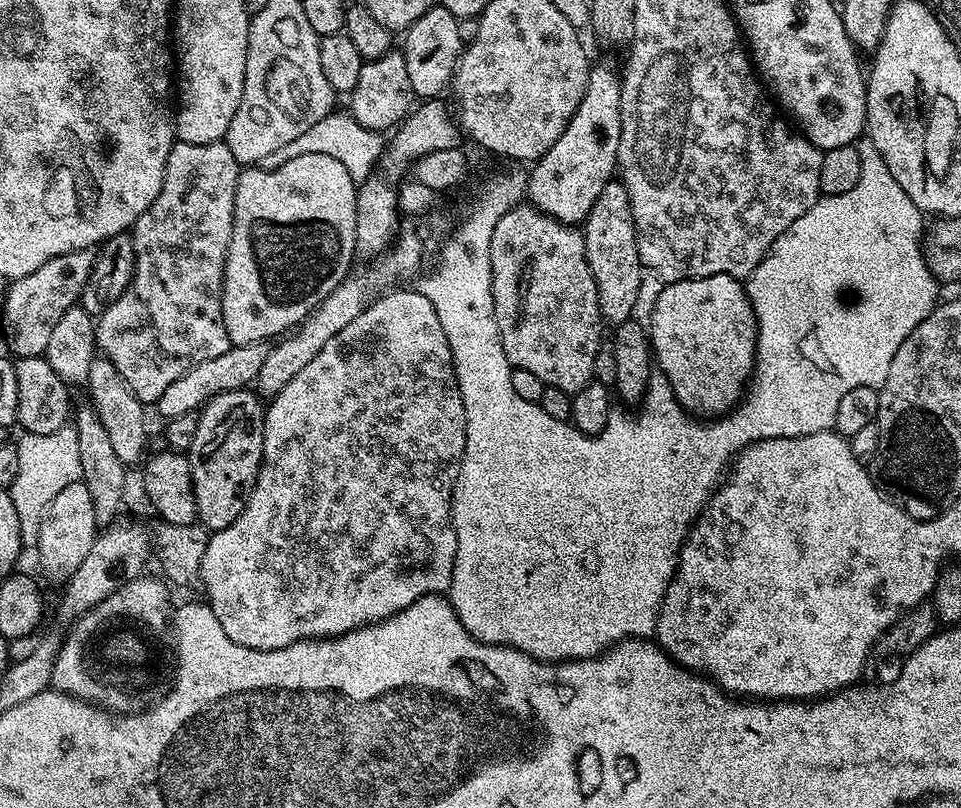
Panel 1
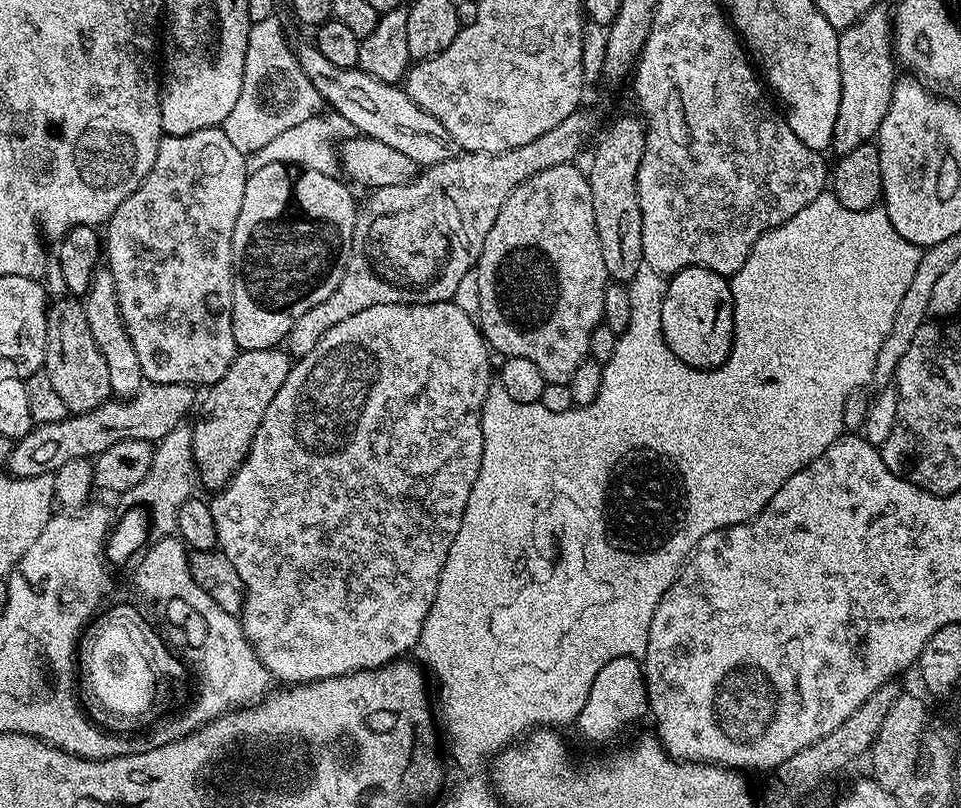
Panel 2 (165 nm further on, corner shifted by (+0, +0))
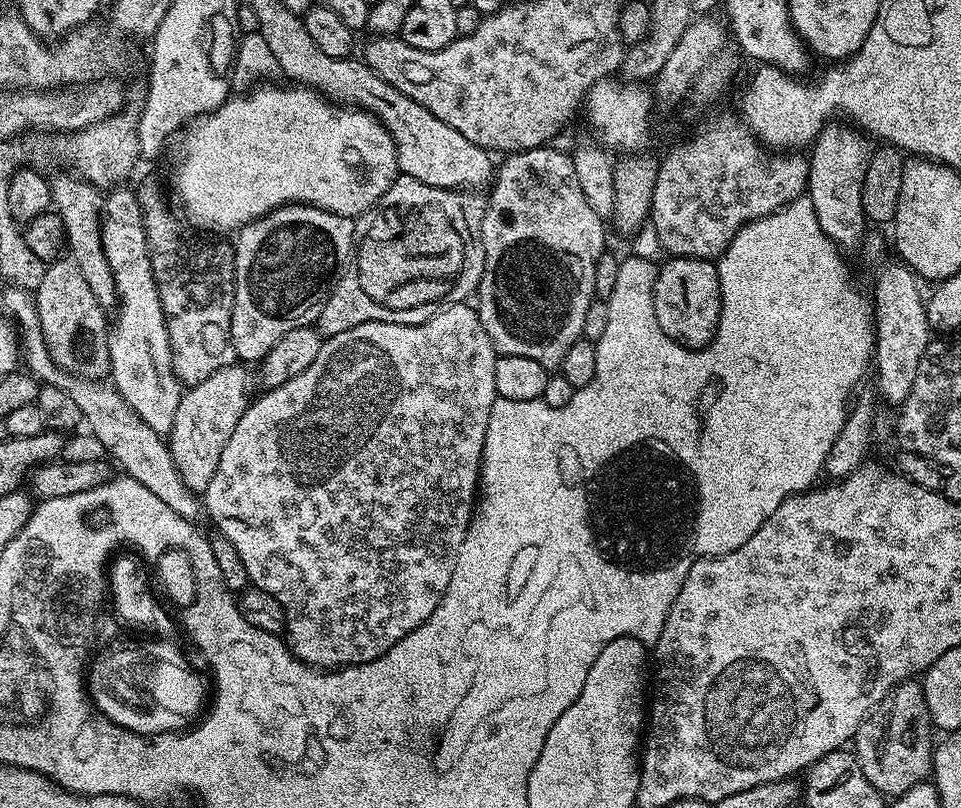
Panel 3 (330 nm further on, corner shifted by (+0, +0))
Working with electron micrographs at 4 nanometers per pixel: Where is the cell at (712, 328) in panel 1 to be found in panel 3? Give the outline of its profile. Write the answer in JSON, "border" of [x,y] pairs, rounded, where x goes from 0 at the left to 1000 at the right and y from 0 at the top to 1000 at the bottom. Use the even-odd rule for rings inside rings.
{"border":[[[704,317],[694,323],[696,327],[683,338],[681,354],[681,389],[685,394],[685,403],[701,423],[712,431],[727,433],[745,417],[749,397],[749,339],[746,328],[739,322],[723,322],[713,317]]]}

